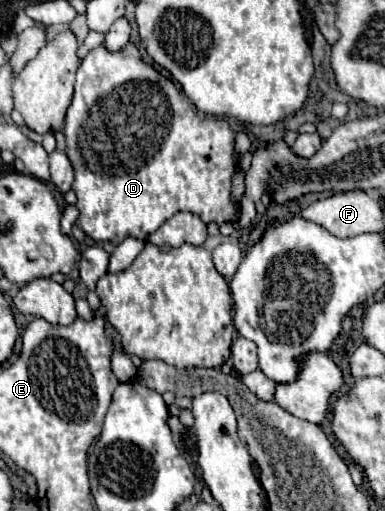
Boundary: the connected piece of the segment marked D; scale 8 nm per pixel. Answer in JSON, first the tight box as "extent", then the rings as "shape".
{"extent":[63,44,241,244],"shape":[[[101,44],[101,46],[97,46],[97,48],[93,48],[83,60],[81,60],[81,66],[79,66],[79,70],[77,70],[77,82],[75,82],[75,96],[73,96],[73,102],[71,102],[71,106],[69,106],[69,110],[67,110],[67,118],[65,118],[65,128],[63,128],[63,134],[65,134],[65,138],[67,138],[67,156],[69,156],[69,160],[71,160],[71,164],[73,164],[73,170],[75,170],[75,174],[79,176],[79,178],[85,178],[85,174],[87,174],[87,170],[89,172],[93,172],[95,174],[95,190],[77,190],[77,188],[81,188],[81,182],[79,182],[79,186],[75,186],[75,194],[77,194],[77,210],[79,210],[79,220],[77,220],[77,226],[79,228],[83,228],[83,232],[87,234],[87,236],[91,236],[93,240],[97,240],[97,242],[113,242],[113,244],[121,244],[125,238],[137,238],[137,240],[143,240],[149,232],[155,232],[163,222],[167,222],[169,218],[173,218],[177,212],[191,212],[191,214],[197,214],[205,224],[209,224],[209,222],[213,222],[213,224],[217,224],[217,226],[221,226],[223,222],[235,222],[237,218],[239,218],[239,204],[235,204],[233,202],[233,198],[231,198],[231,192],[233,192],[233,176],[235,174],[239,174],[241,172],[241,166],[239,166],[239,158],[237,158],[237,154],[235,154],[235,130],[229,126],[229,122],[225,120],[225,118],[215,118],[215,116],[205,116],[205,114],[201,114],[201,112],[197,112],[195,110],[195,106],[191,104],[191,100],[169,80],[169,78],[165,78],[163,74],[159,74],[151,64],[147,64],[147,62],[143,62],[143,58],[141,58],[141,54],[139,54],[139,48],[135,46],[135,44],[127,44],[125,48],[121,48],[121,50],[117,50],[117,52],[111,52],[111,50],[107,50],[105,48],[105,44]]]}

